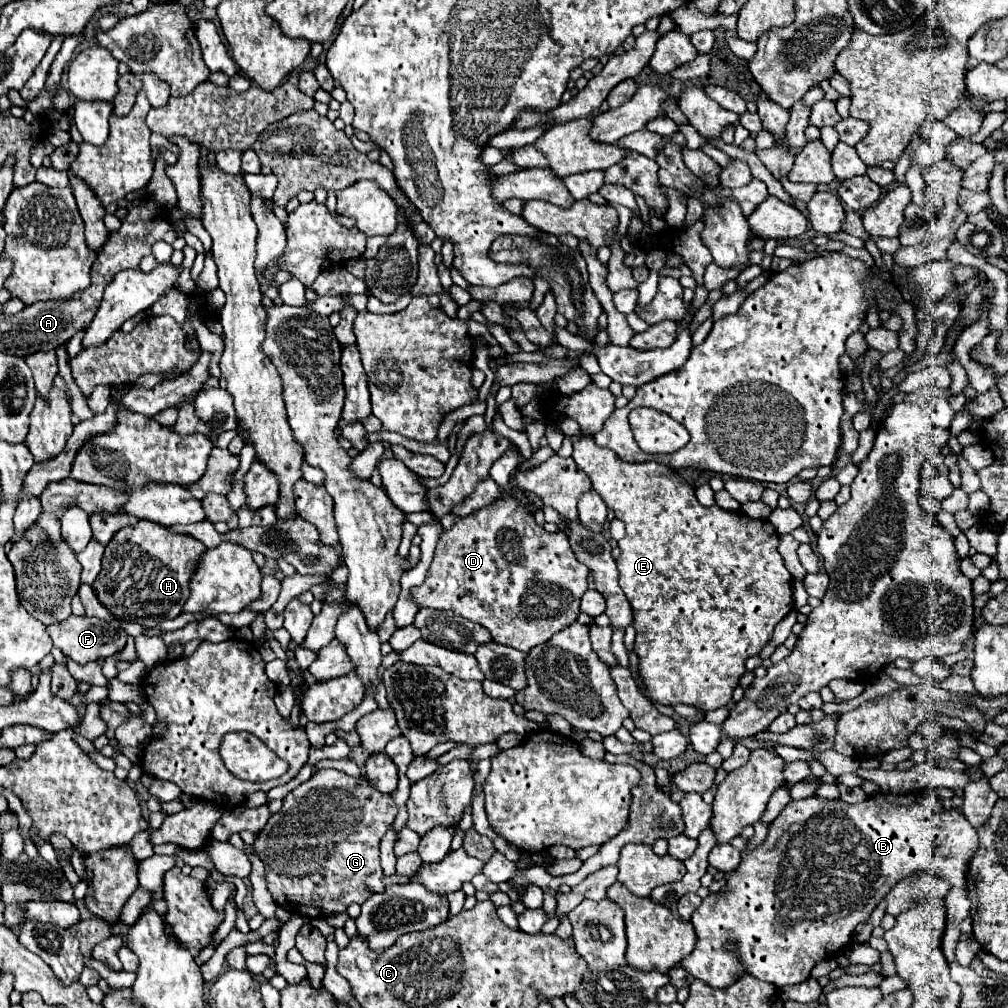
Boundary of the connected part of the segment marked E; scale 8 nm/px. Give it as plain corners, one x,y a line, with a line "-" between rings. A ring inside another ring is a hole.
581,437
575,445
573,445
573,459
577,463
579,469
583,469
593,487
597,489
597,493
603,497
603,501
607,503
609,509
615,511
615,517
621,519
625,523
625,537
619,541
619,549
621,555
617,559
617,569
619,569
619,585
625,591
625,597
629,599
631,607
633,607
633,625
637,629
637,637
635,637
635,653
639,655
639,673
643,677
643,681
649,687
651,697
657,703
663,705
691,705
697,707
701,711
711,711
711,709
719,709
723,705
731,703
731,695
735,685
739,683
741,675
745,673
745,659
751,655
759,655
763,645
771,639
775,625
793,609
793,591
791,591
791,583
793,577
789,575
789,571
783,565
783,559
777,551
777,543
779,543
779,535
775,531
775,527
765,521
765,519
751,519
747,517
743,511
723,511
717,505
713,507
703,507
697,497
695,497
695,489
671,467
657,463
657,461
645,461
645,463
627,463
621,461
611,449
601,449
593,443
593,437

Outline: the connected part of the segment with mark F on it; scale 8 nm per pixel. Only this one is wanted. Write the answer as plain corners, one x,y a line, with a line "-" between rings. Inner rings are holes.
71,615
63,623
49,625
47,631
49,631
55,647
59,647
65,655
69,655
73,661
77,661
81,665
85,665
89,661
99,661
99,659
111,657
111,655
123,651
125,645
127,645
125,629
121,629
115,623
103,621
103,619
95,619
95,617
75,617
75,615

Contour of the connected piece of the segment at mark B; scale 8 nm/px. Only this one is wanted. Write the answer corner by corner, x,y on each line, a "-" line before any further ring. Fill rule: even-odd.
927,791
923,793
923,797
911,797
911,795
883,795
883,801
879,801
877,797
869,797
863,803
857,805
847,805
847,813
843,813
843,801
829,801
829,799
821,799
821,797
807,797
807,799
799,799
799,801
791,801
789,807
785,807
785,811
769,825
769,833
765,837
765,841
751,849
751,851
743,851
741,863
735,869
735,873
727,879
727,885
723,887
721,895
719,893
709,893
701,905
693,911
691,923
695,927
697,933
697,947
695,951
681,959
681,967
693,975
695,979
715,987
715,989
725,989
729,985
733,985
743,973
753,975
755,979
767,981
775,987
785,987
785,985
797,985
809,979
809,973
813,969
813,965
821,959
825,959
825,953
839,953
843,951
855,933
855,927
859,923
865,923
871,915
871,911
877,907
877,903
891,891
893,883
899,883
901,879
905,879
905,875
909,875
909,871
921,871
921,867
933,867
949,885
965,885
965,871
969,869
969,861
973,857
973,851
977,849
977,831
975,827
971,827
971,823
959,815
957,811
943,811
939,797
935,791
-
727,943
733,943
737,947
737,953
729,953
725,949

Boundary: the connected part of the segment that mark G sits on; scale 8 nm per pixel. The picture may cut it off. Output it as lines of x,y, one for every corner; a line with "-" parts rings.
323,769
301,783
283,799
283,809
271,815
265,829
257,835
255,849
265,863
267,887
279,907
301,917
331,917
345,913
351,903
363,905
373,893
383,893
383,871
379,865
379,843
397,817
391,795
381,793
365,777
349,777
335,769

